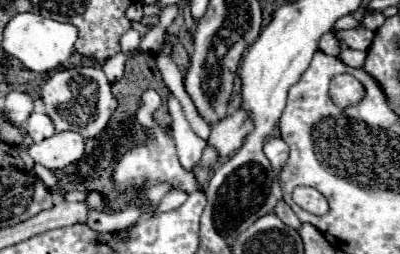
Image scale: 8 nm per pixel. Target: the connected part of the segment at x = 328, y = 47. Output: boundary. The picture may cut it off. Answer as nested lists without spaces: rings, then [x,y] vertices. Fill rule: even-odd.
[[[329,32],[321,38],[319,42],[319,50],[325,52],[325,54],[331,54],[331,56],[339,56],[339,50],[341,50],[341,42]]]

